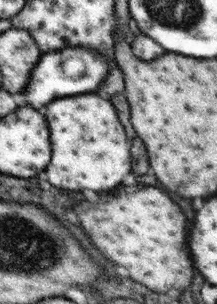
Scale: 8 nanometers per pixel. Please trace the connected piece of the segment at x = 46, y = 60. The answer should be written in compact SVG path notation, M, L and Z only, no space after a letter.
M64 47L44 53L30 74L29 85L21 93L20 104L32 104L34 108L40 108L44 104L52 102L54 98L94 92L104 82L104 78L111 68L113 65L108 65L104 55L86 47Z

